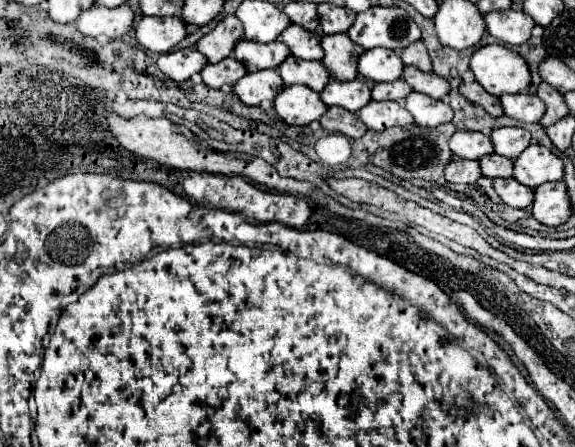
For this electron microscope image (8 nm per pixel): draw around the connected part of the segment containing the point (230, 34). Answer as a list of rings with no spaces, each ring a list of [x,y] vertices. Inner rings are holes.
[[[228,16],[218,26],[200,38],[198,50],[208,58],[208,62],[220,62],[228,58],[236,46],[236,42],[242,38],[240,20],[236,16]]]

